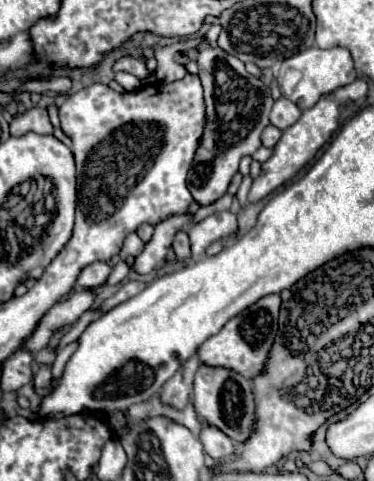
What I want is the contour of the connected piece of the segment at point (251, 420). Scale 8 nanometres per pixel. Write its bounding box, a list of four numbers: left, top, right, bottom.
[193,366,257,444]

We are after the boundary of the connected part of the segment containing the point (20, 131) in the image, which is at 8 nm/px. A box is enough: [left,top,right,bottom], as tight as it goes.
[11,108,53,136]

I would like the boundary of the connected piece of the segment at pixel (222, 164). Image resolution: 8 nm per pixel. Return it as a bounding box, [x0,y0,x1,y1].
[187,46,273,206]

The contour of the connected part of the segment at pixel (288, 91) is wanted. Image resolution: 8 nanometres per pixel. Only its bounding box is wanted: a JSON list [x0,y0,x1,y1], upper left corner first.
[277,48,357,110]

